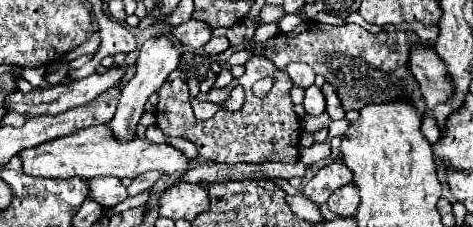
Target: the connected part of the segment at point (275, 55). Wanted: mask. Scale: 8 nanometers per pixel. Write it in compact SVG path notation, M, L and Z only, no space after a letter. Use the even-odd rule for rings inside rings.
M304 20L288 34L278 34L268 42L256 44L254 54L266 56L280 70L284 70L290 62L308 64L316 74L324 76L326 82L336 88L336 94L346 112L362 110L368 104L382 104L404 96L412 98L414 106L424 112L426 104L418 90L418 82L408 70L410 48L420 42L422 40L414 32L390 30L372 34L356 24L330 26L316 20Z

